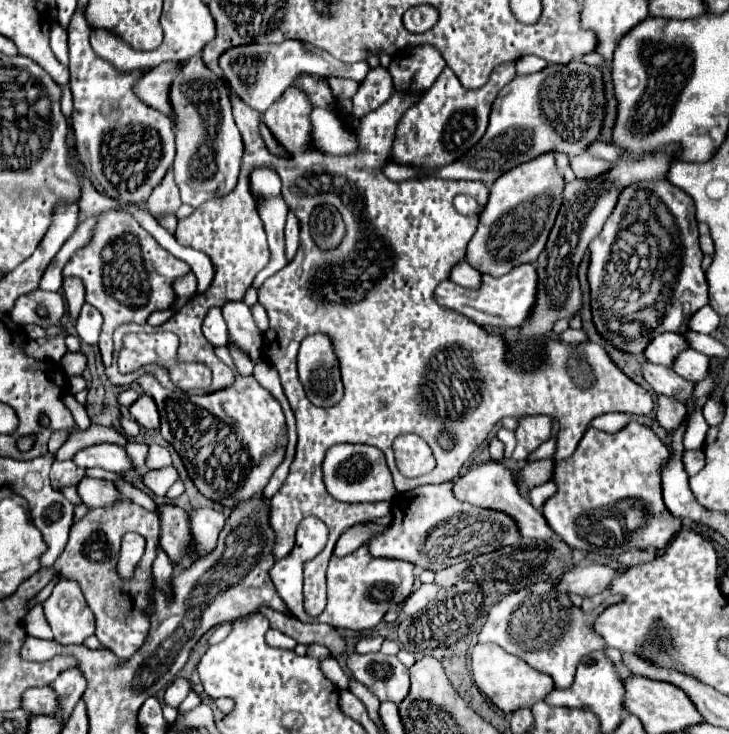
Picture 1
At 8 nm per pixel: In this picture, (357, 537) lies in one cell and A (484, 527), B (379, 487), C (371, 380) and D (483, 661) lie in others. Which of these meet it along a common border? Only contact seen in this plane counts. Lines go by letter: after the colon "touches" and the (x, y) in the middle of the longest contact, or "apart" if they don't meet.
A: touches (374, 533)
B: apart
C: touches (342, 533)
D: apart

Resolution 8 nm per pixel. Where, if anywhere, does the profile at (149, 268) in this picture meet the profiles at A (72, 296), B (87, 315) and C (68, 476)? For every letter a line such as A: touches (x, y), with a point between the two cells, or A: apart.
A: touches (81, 283)
B: touches (102, 319)
C: apart

